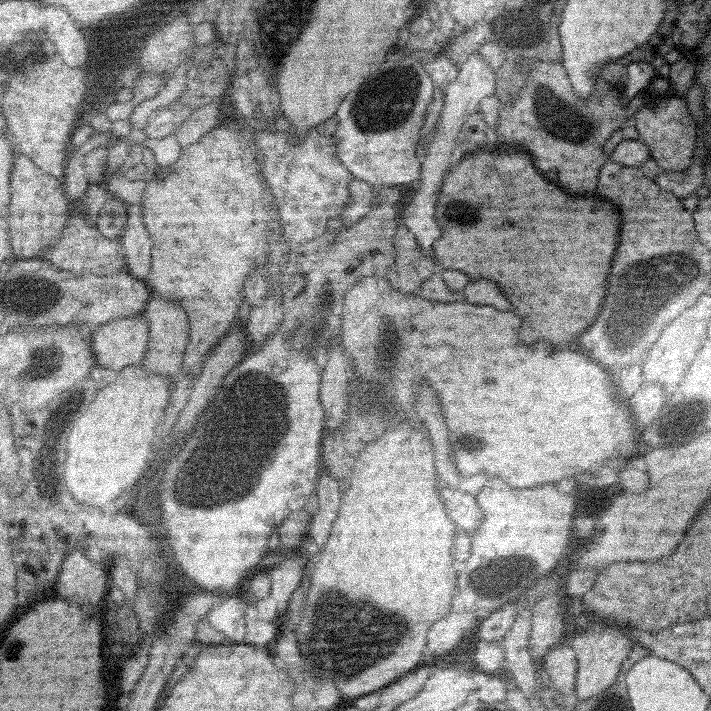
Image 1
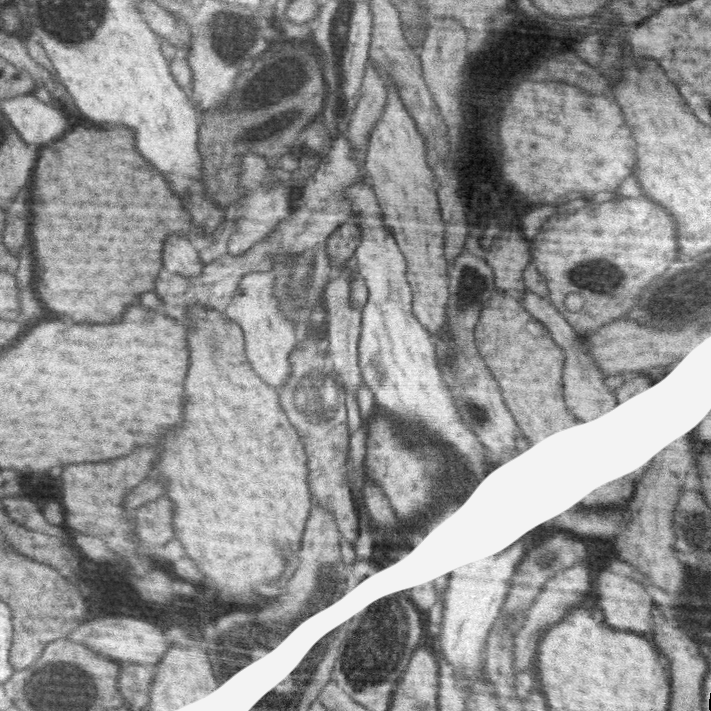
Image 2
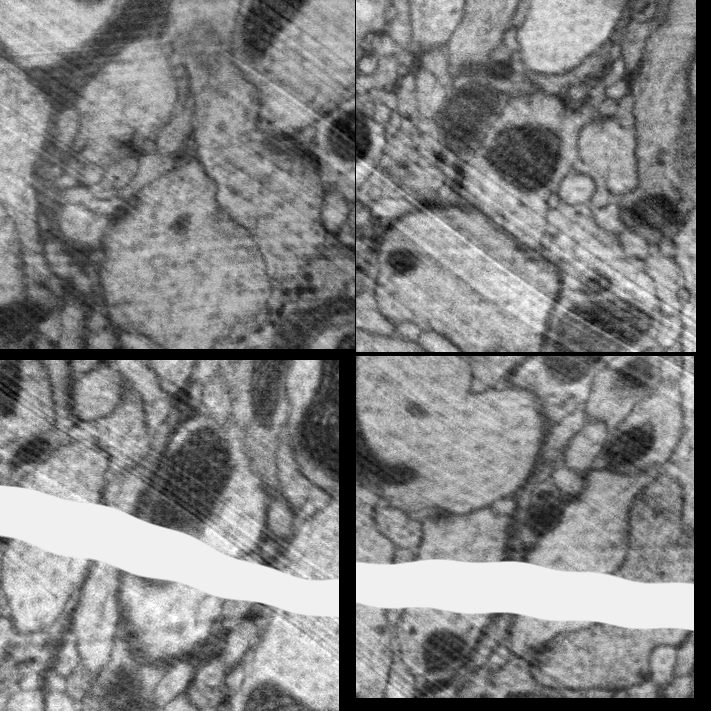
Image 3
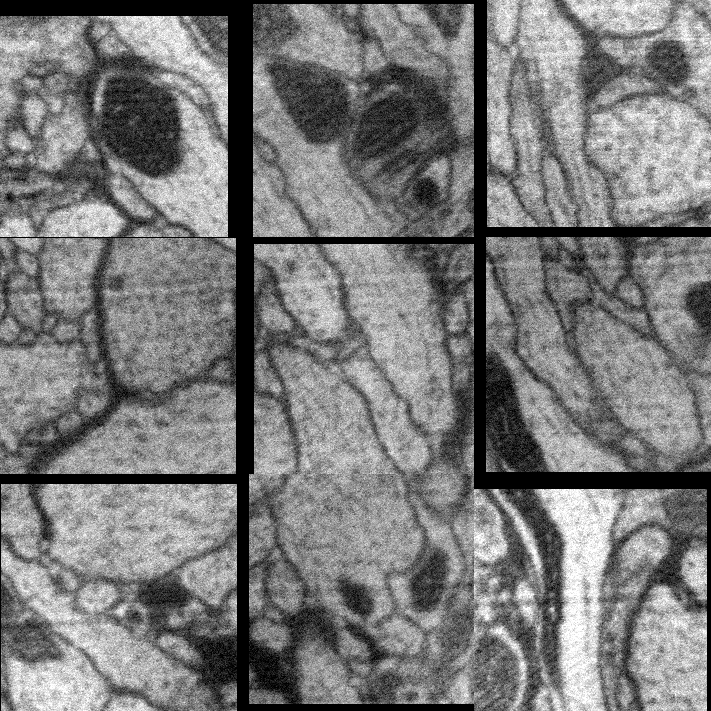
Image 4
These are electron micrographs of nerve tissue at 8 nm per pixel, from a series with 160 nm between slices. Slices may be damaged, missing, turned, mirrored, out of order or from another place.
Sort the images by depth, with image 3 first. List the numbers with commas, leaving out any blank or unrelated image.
3, 1, 2, 4

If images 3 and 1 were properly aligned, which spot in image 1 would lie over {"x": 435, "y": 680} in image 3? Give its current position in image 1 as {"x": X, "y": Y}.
{"x": 489, "y": 609}

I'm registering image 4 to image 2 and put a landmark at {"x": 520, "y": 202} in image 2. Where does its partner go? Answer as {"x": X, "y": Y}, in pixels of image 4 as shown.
{"x": 616, "y": 222}

